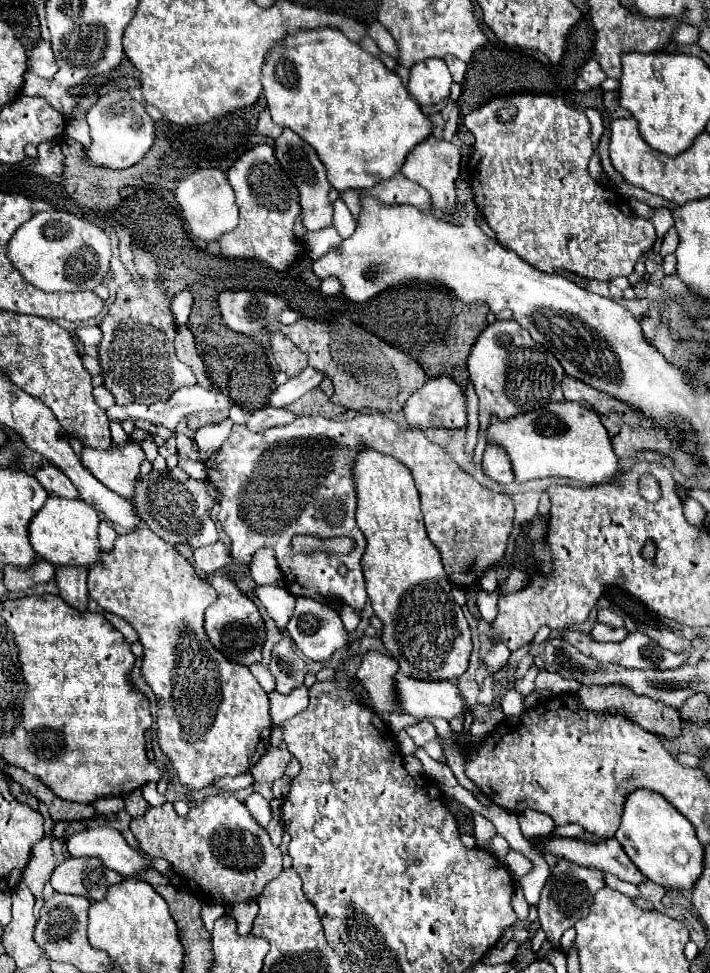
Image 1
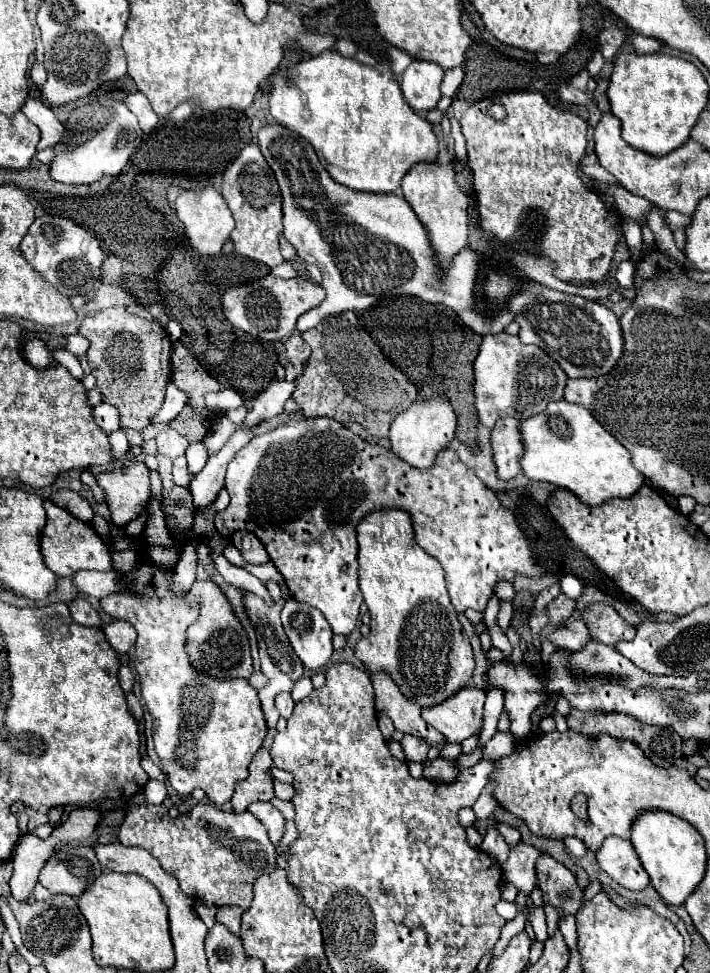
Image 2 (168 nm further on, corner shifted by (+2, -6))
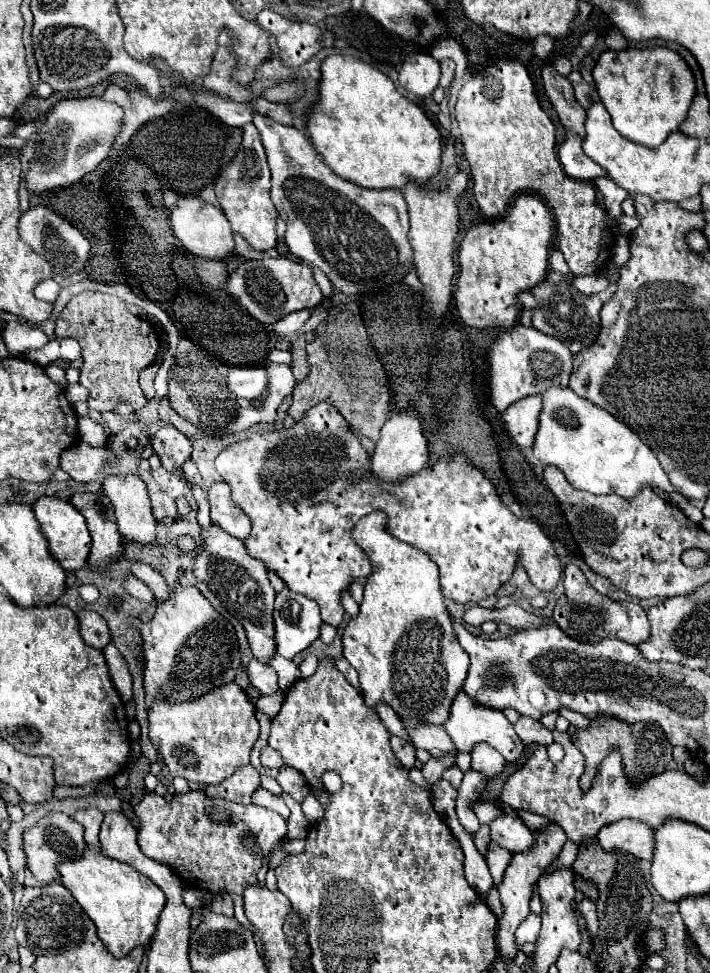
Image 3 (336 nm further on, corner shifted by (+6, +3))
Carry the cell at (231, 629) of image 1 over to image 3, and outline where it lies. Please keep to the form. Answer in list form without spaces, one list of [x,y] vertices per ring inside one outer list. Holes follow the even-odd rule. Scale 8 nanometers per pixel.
[[[176,586],[174,594],[156,606],[154,618],[140,624],[140,634],[146,640],[146,646],[142,644],[146,656],[146,712],[158,698],[170,702],[196,700],[232,682],[240,666],[238,640],[232,624],[212,608],[196,586]]]

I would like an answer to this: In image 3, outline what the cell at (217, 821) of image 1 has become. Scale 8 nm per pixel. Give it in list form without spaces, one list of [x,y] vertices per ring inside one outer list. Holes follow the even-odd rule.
[[[192,788],[186,794],[174,794],[174,800],[164,800],[162,796],[150,792],[142,798],[140,804],[134,806],[136,816],[140,818],[138,828],[138,844],[142,852],[170,866],[178,876],[188,882],[198,882],[198,886],[206,892],[232,892],[242,894],[248,886],[258,882],[258,872],[264,864],[264,858],[272,850],[272,846],[286,836],[286,820],[280,818],[276,812],[256,806],[256,804],[238,804],[220,798],[208,798],[202,790]]]

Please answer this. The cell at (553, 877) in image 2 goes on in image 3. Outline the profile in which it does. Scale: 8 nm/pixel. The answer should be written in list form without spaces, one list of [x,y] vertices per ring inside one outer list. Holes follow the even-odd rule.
[[[502,812],[488,826],[490,826],[492,840],[502,844],[510,852],[524,852],[524,848],[532,846],[534,836],[530,828],[520,818],[514,818],[512,814]]]

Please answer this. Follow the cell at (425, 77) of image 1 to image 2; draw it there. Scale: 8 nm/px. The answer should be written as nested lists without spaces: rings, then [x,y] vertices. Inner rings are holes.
[[[412,61],[410,67],[408,67],[408,69],[404,71],[404,75],[402,75],[402,81],[400,81],[404,99],[408,101],[408,105],[410,105],[414,111],[430,111],[430,109],[434,109],[434,107],[438,105],[440,97],[442,97],[442,91],[440,91],[442,77],[444,77],[444,71],[442,71],[440,65],[428,63],[428,61]]]

